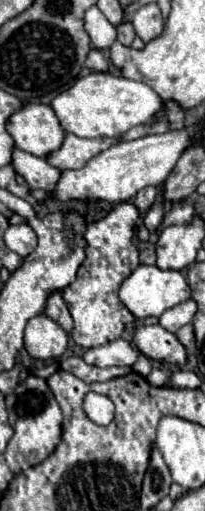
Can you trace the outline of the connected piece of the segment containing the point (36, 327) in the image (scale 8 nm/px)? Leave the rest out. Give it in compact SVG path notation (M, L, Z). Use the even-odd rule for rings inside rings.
M39 314L27 322L25 350L29 352L29 356L39 360L59 358L67 350L67 344L67 332L45 314Z

